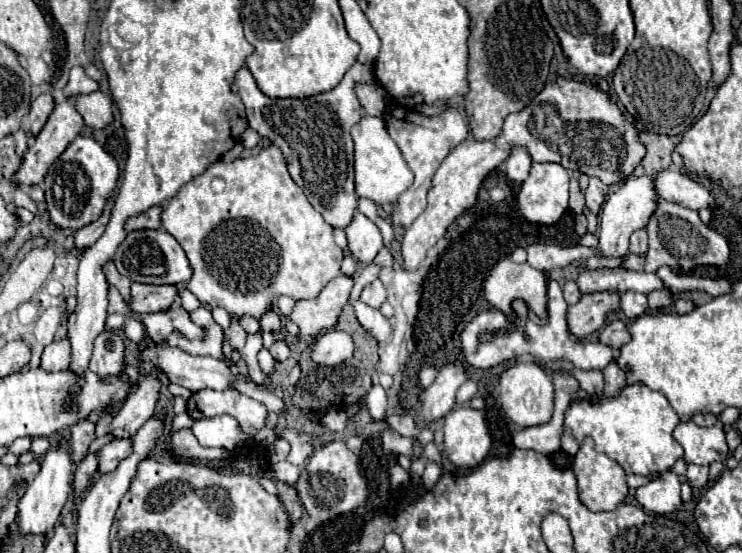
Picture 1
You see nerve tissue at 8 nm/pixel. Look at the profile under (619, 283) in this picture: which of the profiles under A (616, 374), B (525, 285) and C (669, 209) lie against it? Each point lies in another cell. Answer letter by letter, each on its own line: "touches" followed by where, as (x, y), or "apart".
A: apart
B: apart
C: touches (638, 270)

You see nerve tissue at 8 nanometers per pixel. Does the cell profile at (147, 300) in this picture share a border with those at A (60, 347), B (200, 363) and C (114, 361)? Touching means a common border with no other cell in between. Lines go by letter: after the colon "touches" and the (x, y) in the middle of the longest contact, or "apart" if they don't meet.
A: apart
B: apart
C: apart

